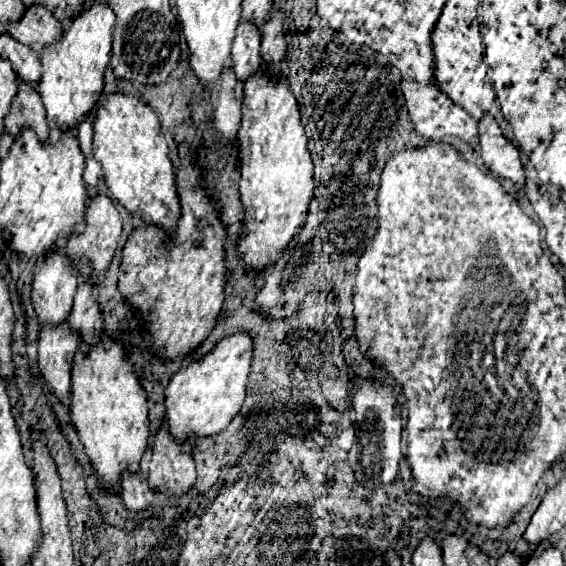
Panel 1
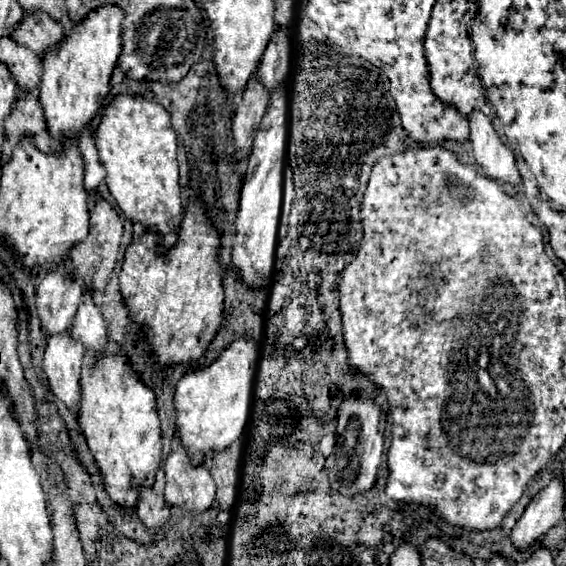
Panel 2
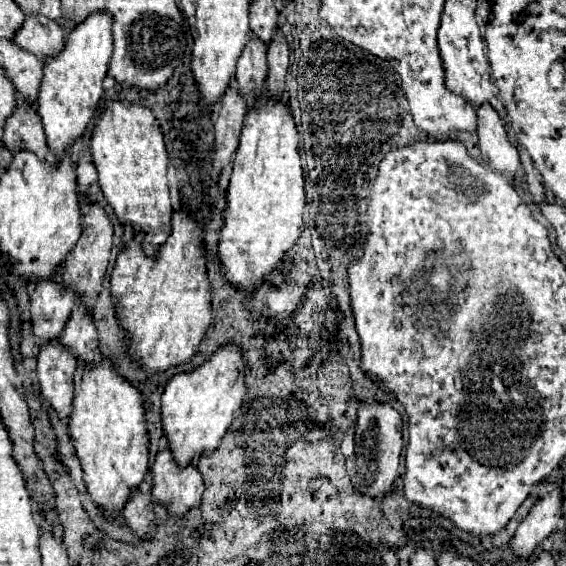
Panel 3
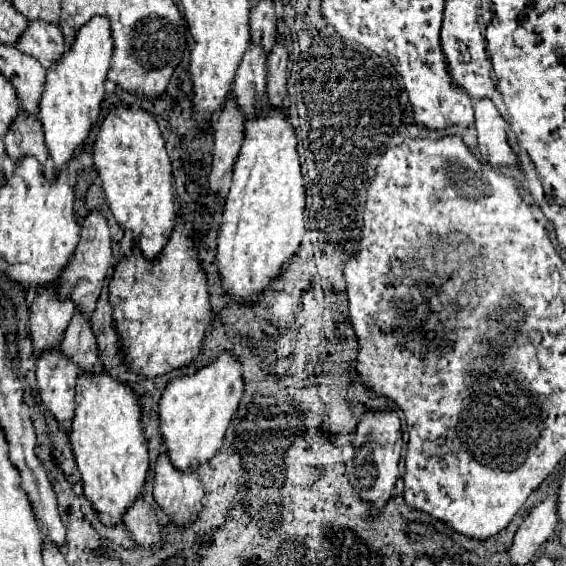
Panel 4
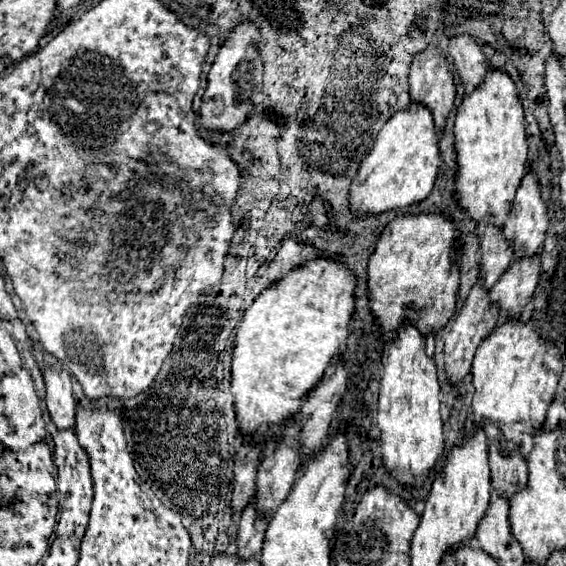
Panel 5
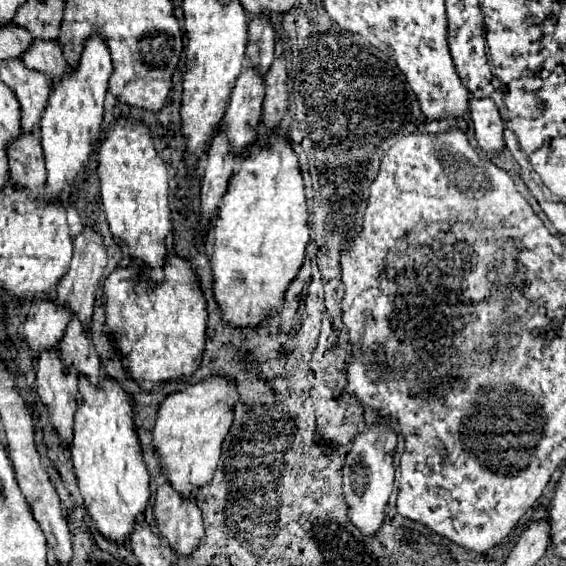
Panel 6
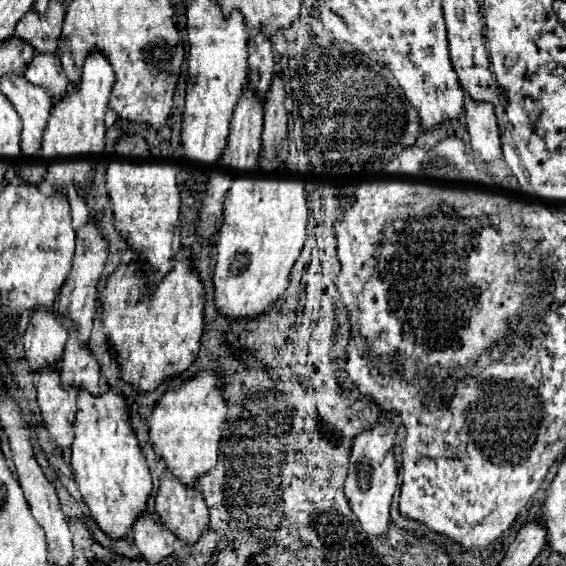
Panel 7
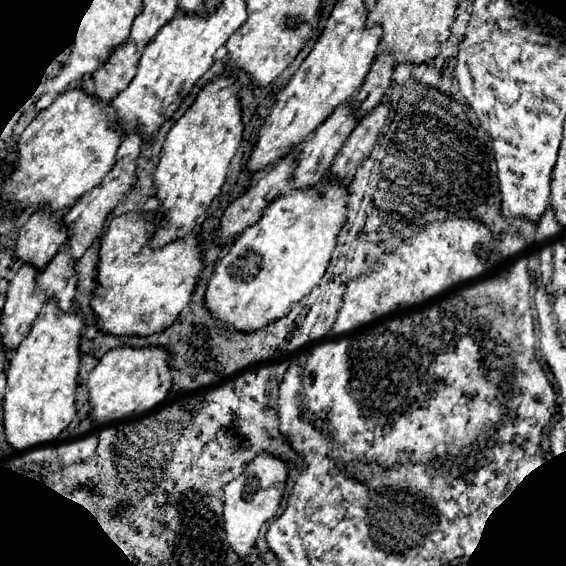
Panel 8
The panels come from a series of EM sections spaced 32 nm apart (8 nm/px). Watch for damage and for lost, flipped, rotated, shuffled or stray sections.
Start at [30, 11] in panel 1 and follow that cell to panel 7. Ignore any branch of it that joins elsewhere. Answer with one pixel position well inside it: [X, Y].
[47, 70]

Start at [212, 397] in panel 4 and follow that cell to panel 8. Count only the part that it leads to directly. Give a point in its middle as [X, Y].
[125, 389]

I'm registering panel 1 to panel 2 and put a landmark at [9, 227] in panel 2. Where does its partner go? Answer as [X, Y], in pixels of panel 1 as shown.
[6, 226]

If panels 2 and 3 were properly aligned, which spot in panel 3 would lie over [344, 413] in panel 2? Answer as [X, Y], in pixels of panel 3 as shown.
[364, 410]

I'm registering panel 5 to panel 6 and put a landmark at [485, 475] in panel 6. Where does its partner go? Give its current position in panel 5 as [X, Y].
[117, 56]

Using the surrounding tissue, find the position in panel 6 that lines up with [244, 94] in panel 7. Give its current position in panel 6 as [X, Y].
[243, 83]

